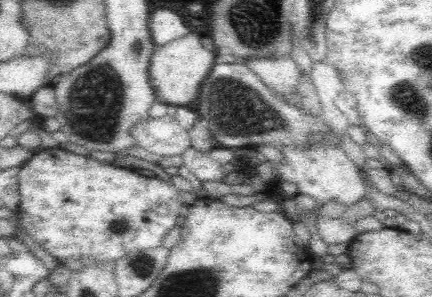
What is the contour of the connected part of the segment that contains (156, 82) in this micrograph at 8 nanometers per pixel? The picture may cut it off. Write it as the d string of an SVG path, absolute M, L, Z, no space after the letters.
M191 31L167 44L157 46L149 64L149 81L157 100L166 104L185 106L197 98L205 76L211 72L218 55L216 49L207 50L201 43L201 33Z

